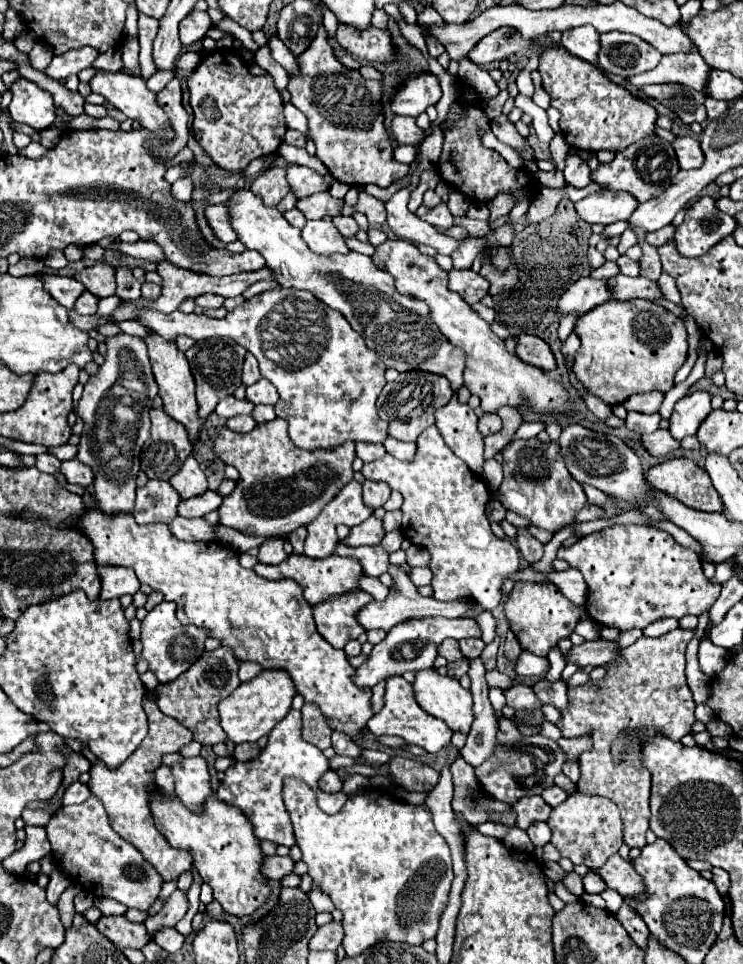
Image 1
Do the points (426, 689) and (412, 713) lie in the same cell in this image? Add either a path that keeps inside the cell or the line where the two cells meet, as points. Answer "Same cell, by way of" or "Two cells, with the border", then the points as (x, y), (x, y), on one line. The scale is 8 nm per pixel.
Two cells, with the border (413, 684), (416, 700), (420, 708), (428, 712), (428, 714), (442, 719), (450, 727), (450, 730), (453, 730), (453, 733)

